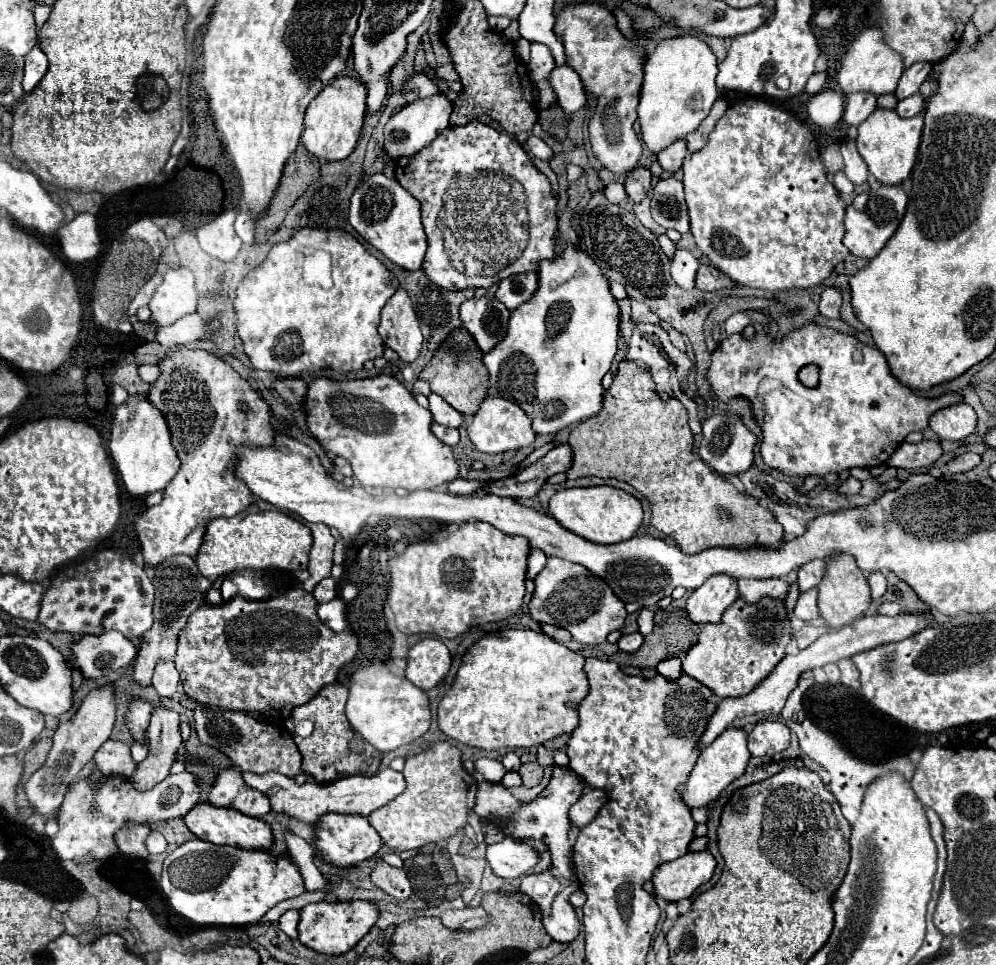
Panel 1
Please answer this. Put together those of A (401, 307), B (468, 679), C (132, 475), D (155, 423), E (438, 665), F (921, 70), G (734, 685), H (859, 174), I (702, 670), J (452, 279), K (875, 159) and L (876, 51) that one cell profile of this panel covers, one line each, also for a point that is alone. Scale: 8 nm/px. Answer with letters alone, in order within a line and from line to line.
A
B
C D
E
F
G I
H
J
K
L

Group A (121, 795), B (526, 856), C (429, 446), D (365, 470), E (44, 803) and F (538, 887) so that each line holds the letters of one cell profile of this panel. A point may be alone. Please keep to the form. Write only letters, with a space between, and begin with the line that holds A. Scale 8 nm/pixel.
A
B
C D
E
F

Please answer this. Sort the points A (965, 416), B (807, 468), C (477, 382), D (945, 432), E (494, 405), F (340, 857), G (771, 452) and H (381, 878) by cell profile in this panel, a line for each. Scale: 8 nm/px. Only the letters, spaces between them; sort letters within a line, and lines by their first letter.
A D
B G
C
E
F
H

